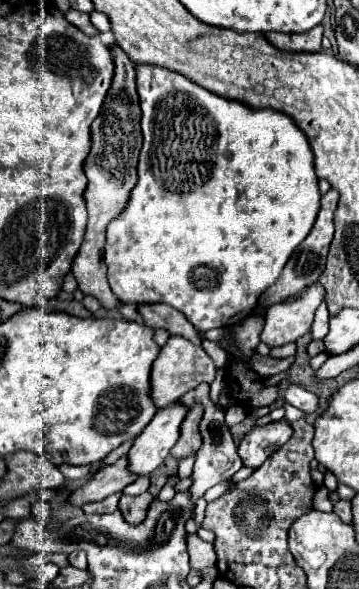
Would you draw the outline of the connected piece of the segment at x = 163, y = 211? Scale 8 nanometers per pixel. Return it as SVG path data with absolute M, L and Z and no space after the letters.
M135 64L137 70L137 94L141 104L141 130L143 130L143 148L139 158L139 180L137 186L131 192L131 200L121 216L117 216L107 226L107 246L105 246L105 264L107 264L107 280L113 290L113 294L123 304L169 304L199 330L211 330L211 328L225 328L241 322L247 318L257 302L259 296L273 286L273 282L279 278L285 262L289 260L291 252L303 242L303 238L313 228L313 222L319 212L319 186L317 186L317 174L313 170L313 152L305 138L305 134L289 120L287 114L275 112L275 110L253 110L249 106L243 106L235 100L225 100L199 84L191 82L189 78L169 72L167 68L153 66L153 64Z

